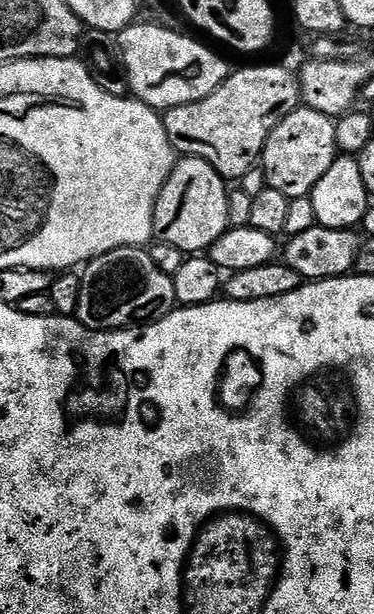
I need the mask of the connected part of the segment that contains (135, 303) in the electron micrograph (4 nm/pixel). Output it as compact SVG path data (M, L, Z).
M119 248L96 256L83 265L75 319L95 332L130 328L168 315L177 307L174 282L162 274L144 248Z

